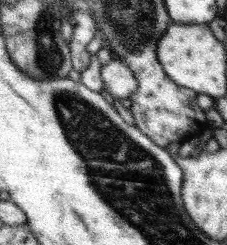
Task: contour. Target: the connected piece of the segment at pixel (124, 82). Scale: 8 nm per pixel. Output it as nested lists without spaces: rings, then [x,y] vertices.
[[[117,57],[101,66],[100,77],[105,91],[112,95],[114,99],[128,98],[137,89],[135,73],[130,71]]]

